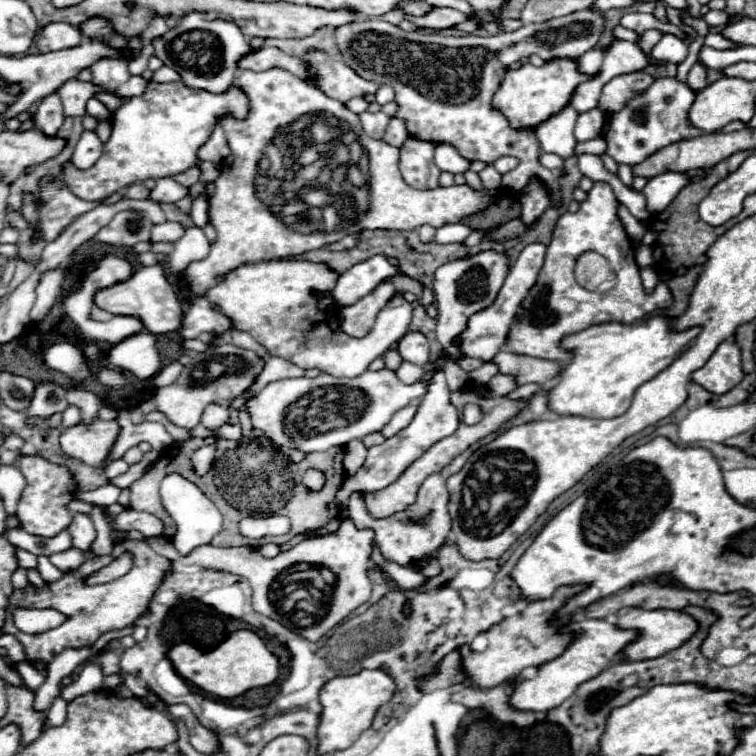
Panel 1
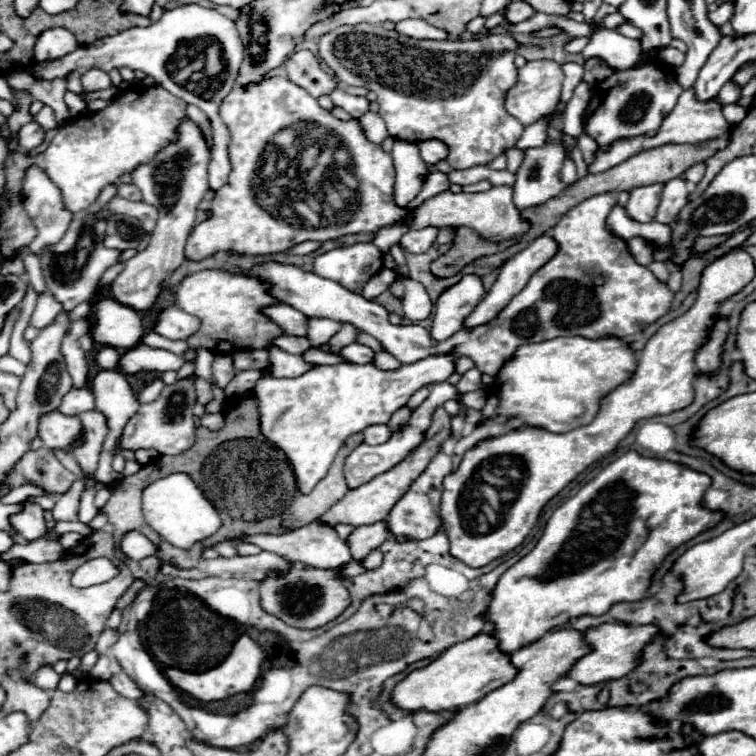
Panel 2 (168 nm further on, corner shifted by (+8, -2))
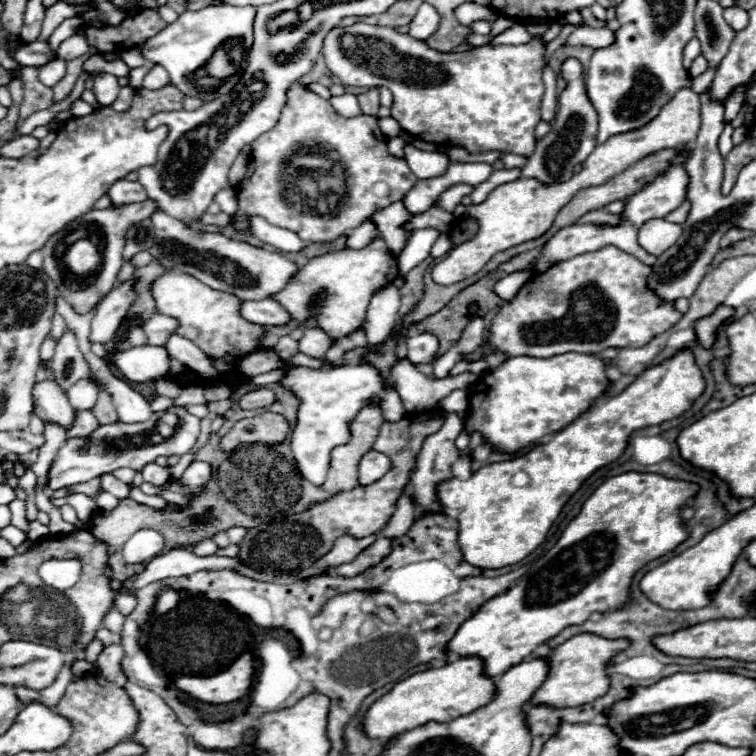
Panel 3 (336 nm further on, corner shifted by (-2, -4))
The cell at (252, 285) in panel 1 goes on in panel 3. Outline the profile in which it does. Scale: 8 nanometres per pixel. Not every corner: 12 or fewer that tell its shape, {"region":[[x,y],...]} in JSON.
{"region":[[162,274],[156,312],[208,356],[258,350],[262,326],[236,296],[194,276]]}

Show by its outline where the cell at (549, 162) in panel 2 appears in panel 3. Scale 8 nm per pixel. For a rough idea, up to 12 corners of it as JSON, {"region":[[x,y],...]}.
{"region":[[566,58],[552,130],[522,176],[564,182],[596,148],[580,60]]}

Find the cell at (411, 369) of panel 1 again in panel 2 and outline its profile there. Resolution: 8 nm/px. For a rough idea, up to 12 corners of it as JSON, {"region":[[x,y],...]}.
{"region":[[378,352],[374,366],[398,370],[400,362],[386,352]]}

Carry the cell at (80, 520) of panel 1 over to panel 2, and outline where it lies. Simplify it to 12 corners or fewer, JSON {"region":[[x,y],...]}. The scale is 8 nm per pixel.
{"region":[[74,480],[68,492],[56,498],[52,516],[76,522],[84,480]]}

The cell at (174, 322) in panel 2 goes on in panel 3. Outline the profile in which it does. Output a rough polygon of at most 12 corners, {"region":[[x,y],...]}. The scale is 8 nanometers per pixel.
{"region":[[154,314],[142,324],[148,346],[164,346],[178,322]]}

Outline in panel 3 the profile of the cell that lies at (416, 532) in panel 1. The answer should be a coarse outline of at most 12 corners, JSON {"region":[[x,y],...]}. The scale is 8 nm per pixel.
{"region":[[442,412],[444,424],[424,440],[410,476],[422,514],[436,500],[436,484],[452,478],[460,458],[454,440],[464,422]]}

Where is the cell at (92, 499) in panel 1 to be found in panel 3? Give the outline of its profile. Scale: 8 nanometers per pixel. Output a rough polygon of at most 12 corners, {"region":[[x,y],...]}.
{"region":[[110,492],[98,494],[100,510],[114,510],[118,498]]}

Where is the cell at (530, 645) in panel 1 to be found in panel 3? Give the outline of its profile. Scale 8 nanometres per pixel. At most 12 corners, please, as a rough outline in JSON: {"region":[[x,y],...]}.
{"region":[[480,658],[394,684],[362,718],[390,740],[470,714],[494,696]]}

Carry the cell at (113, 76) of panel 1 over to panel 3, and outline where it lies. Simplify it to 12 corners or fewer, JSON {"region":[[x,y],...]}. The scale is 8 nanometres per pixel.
{"region":[[112,74],[94,78],[98,106],[112,106],[120,84]]}

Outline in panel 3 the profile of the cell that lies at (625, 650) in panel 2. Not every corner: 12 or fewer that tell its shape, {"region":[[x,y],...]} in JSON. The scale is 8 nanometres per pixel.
{"region":[[578,634],[544,660],[530,706],[574,708],[604,696],[606,666],[628,640]]}

